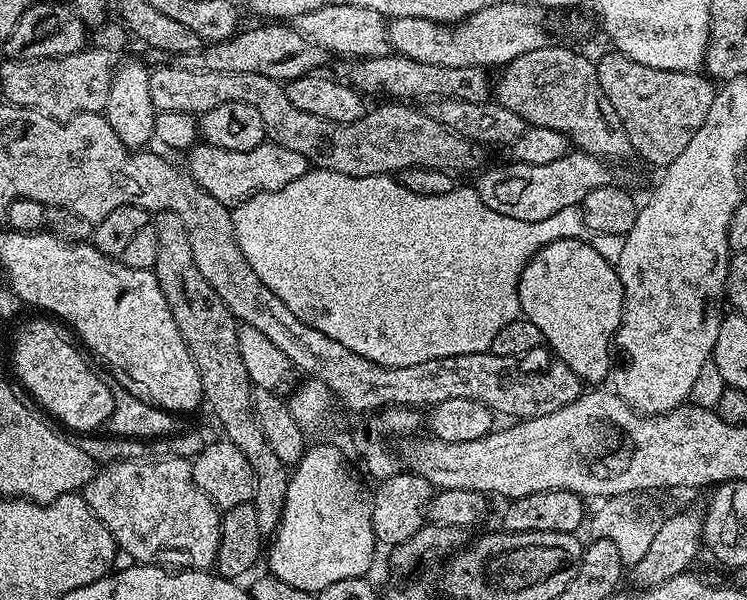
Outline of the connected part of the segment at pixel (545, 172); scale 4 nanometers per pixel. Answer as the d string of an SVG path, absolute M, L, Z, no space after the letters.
M570 150L558 158L558 162L542 162L542 166L507 163L477 171L474 187L478 198L482 198L490 210L498 210L498 214L506 214L506 218L519 218L521 222L542 222L558 214L558 210L583 205L586 194L614 180L613 165L609 161L579 150Z

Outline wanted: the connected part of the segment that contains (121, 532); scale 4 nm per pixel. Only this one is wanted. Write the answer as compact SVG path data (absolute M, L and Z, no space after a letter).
M167 455L163 458L141 458L138 460L117 460L114 464L103 465L93 476L89 484L84 485L82 489L84 501L90 506L90 510L98 517L98 519L107 526L110 534L116 539L116 547L121 553L124 552L129 556L129 561L138 564L154 564L163 566L169 570L208 570L216 563L216 555L218 554L218 542L220 541L220 517L221 509L213 504L207 494L201 490L194 482L192 477L191 463L177 456Z

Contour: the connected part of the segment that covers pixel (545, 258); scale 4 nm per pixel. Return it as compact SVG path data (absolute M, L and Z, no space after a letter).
M587 239L550 242L550 246L540 248L532 255L520 279L520 310L523 319L534 322L534 326L542 330L544 344L556 351L555 359L570 366L581 381L588 383L589 380L592 383L589 385L596 386L599 380L607 378L608 371L610 376L614 341L620 329L620 315L624 312L624 291L614 265L606 262Z

